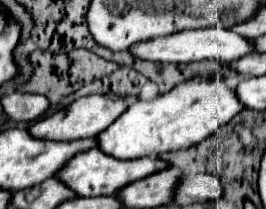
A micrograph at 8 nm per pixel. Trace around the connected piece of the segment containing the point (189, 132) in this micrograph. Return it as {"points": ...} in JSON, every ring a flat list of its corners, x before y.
{"points":[[221,74,195,76,181,82,167,94,161,94,153,100,137,100,135,104,131,104,125,114,121,114,103,134,97,136,101,138,99,148,105,154,121,160,133,160,141,156,157,158,161,152,183,150,209,138,221,124,229,122,243,108,245,106,237,98,235,88,229,86]]}

